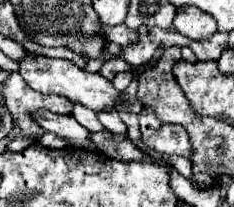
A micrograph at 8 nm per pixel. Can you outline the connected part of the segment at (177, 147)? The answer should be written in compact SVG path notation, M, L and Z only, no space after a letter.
M150 107L140 111L140 131L144 145L168 155L190 157L190 139L186 131L180 125L162 125Z

